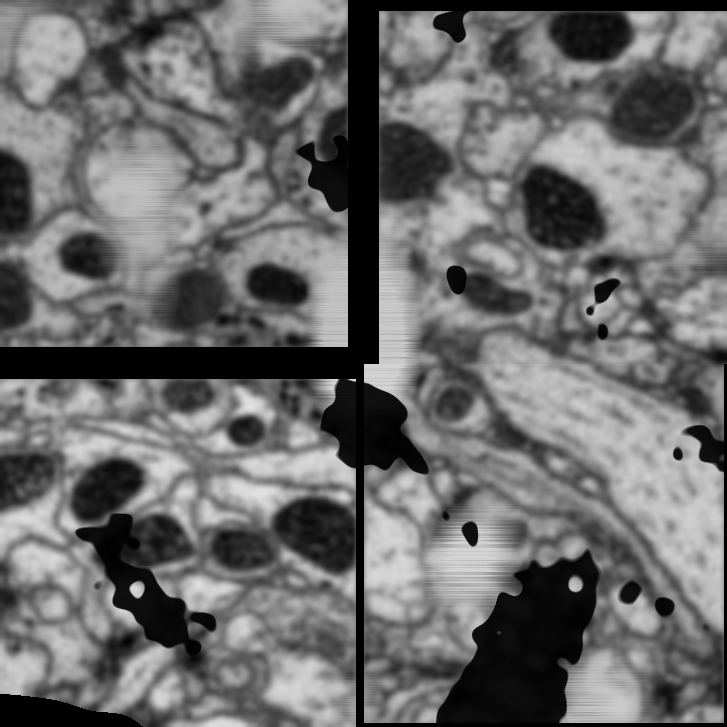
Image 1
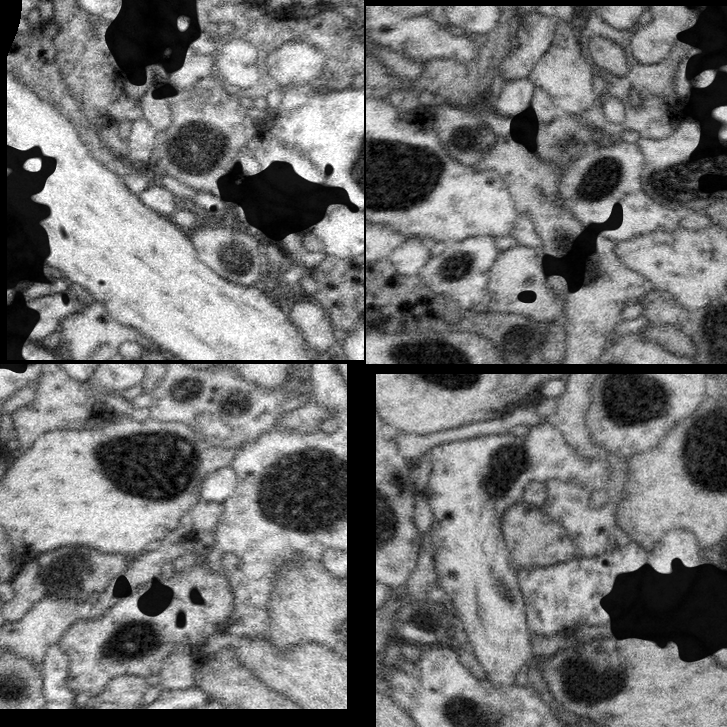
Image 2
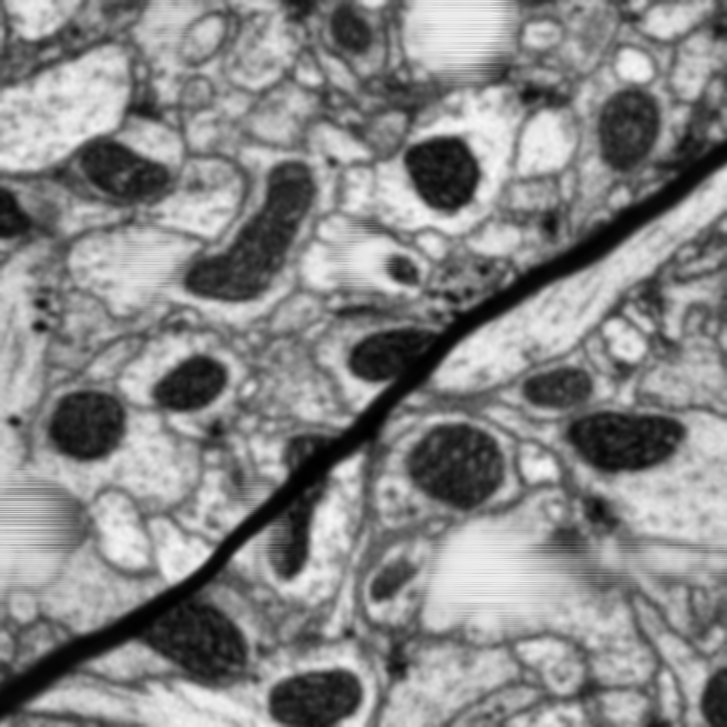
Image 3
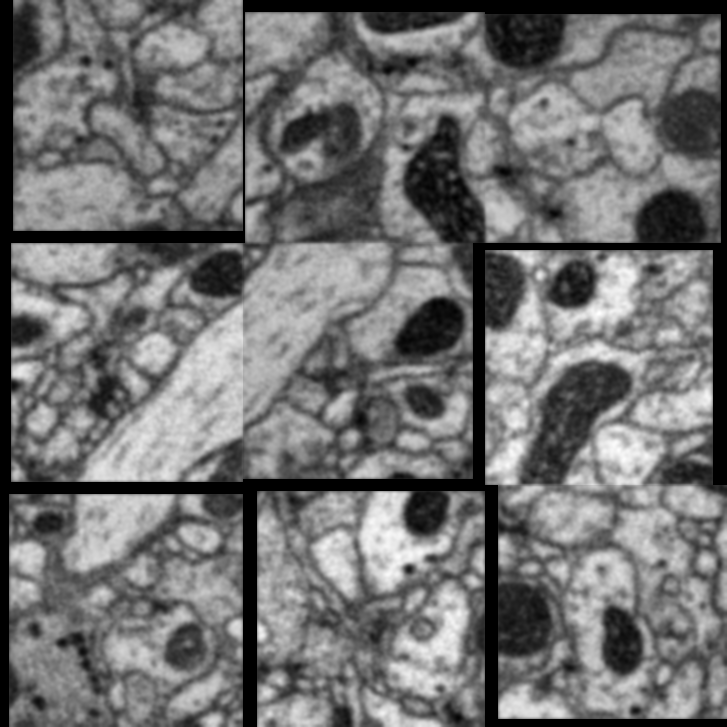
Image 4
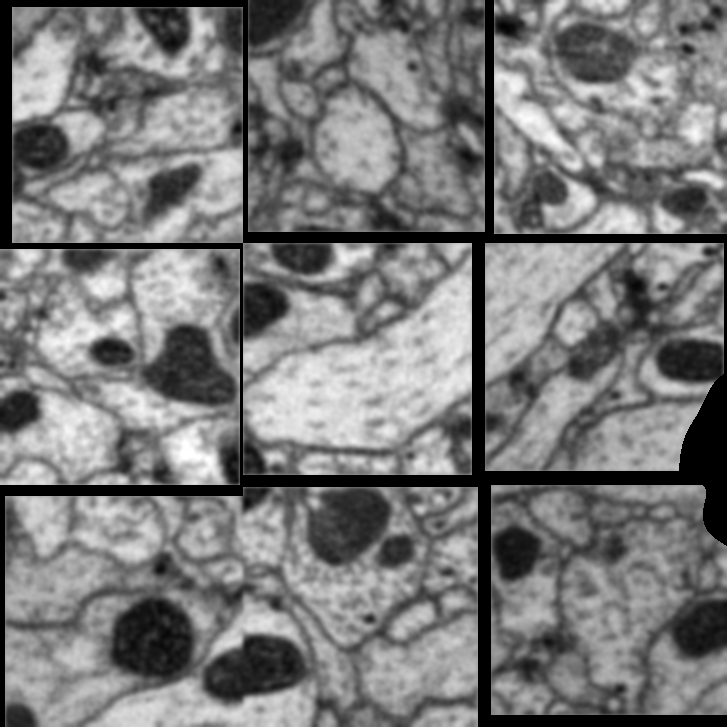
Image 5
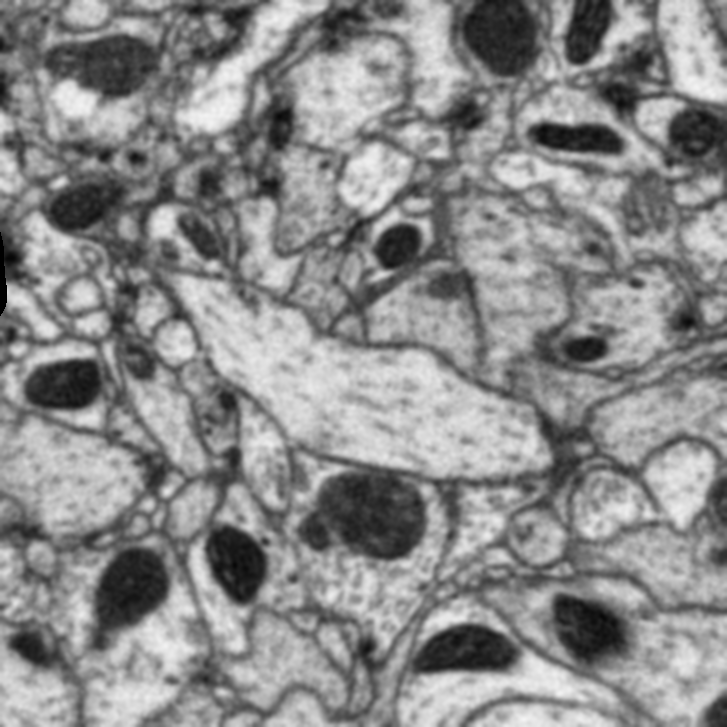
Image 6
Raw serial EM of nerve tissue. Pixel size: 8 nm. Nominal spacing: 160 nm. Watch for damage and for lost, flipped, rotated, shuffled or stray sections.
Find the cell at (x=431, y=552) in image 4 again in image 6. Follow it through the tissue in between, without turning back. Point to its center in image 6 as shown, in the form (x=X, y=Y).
(x=375, y=179)

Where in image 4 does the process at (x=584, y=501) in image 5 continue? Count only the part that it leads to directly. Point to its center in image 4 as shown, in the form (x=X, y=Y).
(x=111, y=118)

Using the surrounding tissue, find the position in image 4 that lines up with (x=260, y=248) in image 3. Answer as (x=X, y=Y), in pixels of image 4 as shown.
(x=562, y=414)

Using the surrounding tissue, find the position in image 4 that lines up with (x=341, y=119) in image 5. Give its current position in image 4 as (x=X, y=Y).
(x=417, y=531)

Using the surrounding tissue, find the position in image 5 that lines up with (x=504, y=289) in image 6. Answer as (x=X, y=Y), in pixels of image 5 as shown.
(x=200, y=313)

